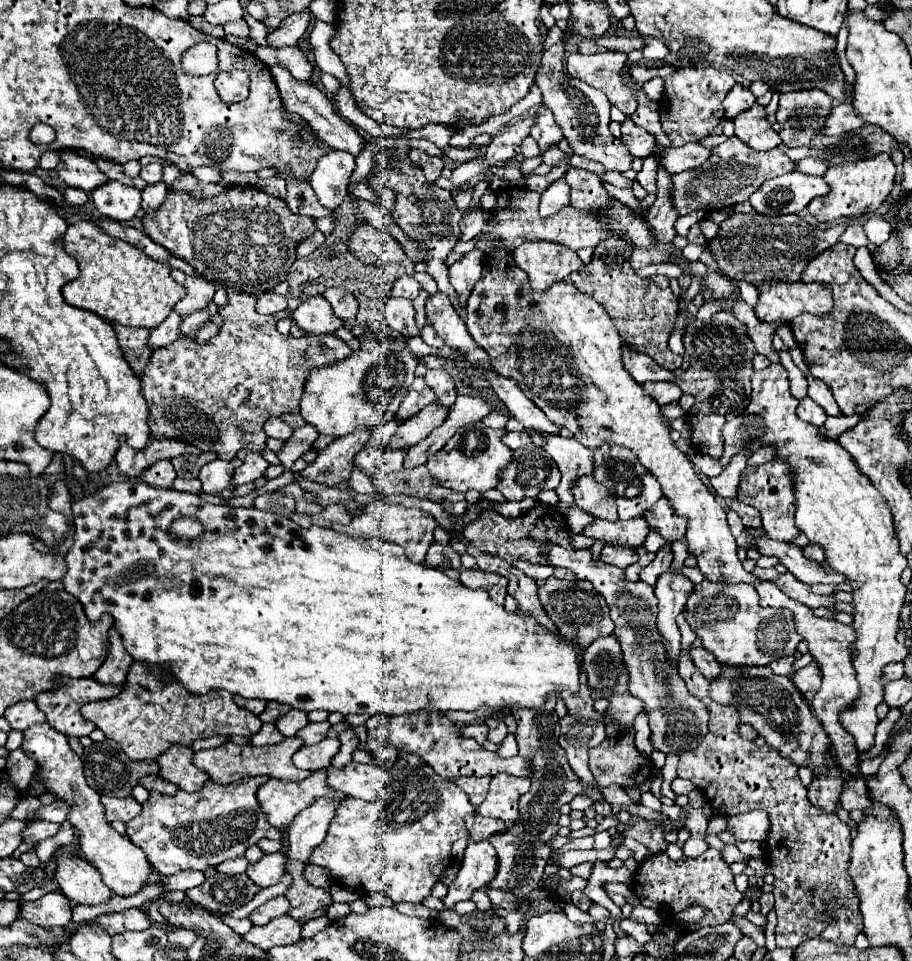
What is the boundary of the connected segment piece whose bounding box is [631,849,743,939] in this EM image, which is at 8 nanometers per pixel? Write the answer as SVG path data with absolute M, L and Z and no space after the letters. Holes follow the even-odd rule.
M707 849L697 859L679 859L679 861L671 861L665 851L653 853L643 861L643 865L637 867L637 873L631 883L631 891L641 901L641 905L667 913L677 927L679 939L687 933L699 931L701 927L721 925L729 921L733 917L735 905L743 899L743 893L739 893L733 883L733 873L729 865L721 859L721 853L717 849ZM695 905L703 907L705 915L699 921L691 921L691 923L679 921L677 915L687 907L695 907Z

